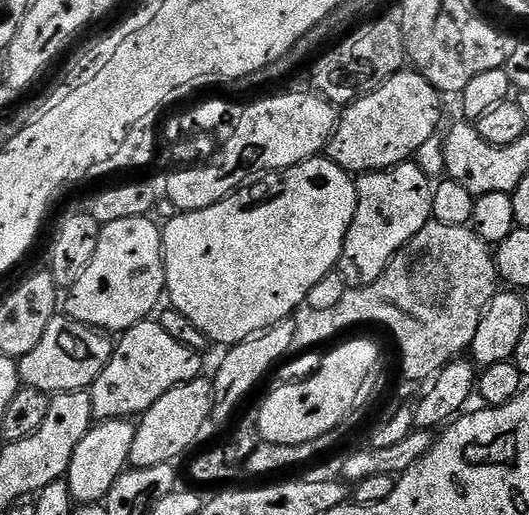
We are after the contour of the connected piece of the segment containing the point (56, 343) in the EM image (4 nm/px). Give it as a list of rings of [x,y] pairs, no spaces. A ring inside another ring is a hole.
[[[59,315],[52,319],[52,323],[48,323],[40,344],[18,361],[18,380],[27,389],[51,395],[89,390],[100,371],[108,367],[114,346],[115,342],[105,332],[73,321],[69,315]]]

